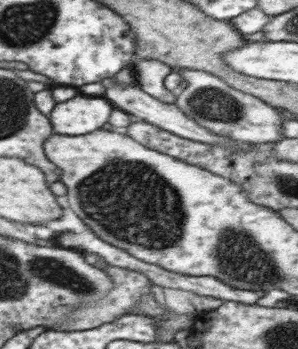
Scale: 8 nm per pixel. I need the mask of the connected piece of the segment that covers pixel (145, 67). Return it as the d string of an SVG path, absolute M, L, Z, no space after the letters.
M136 60L133 64L137 74L137 84L150 96L160 102L175 104L176 91L170 91L164 86L164 79L172 72L170 66L158 60Z

